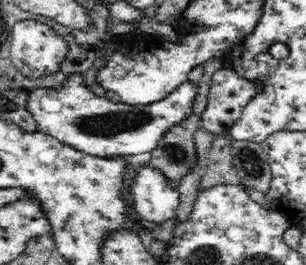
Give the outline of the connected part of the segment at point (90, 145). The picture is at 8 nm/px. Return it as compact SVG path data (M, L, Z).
M82 75L73 77L73 81L61 91L35 91L31 96L31 111L37 117L39 131L55 137L64 145L104 158L137 155L157 149L167 133L194 115L193 104L198 89L199 83L185 81L164 99L148 105L111 103L87 89L83 85Z

